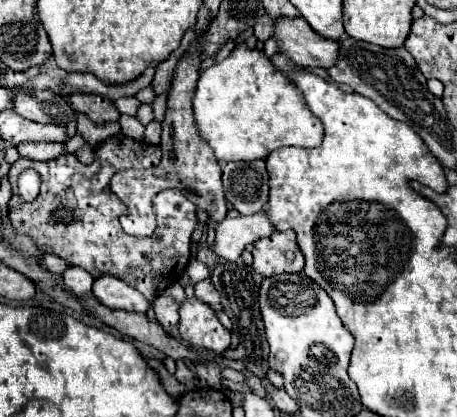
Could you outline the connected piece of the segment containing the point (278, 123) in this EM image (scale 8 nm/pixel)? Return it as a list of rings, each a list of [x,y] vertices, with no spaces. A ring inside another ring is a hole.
[[[239,43],[227,59],[201,73],[197,93],[193,97],[193,111],[199,133],[213,147],[219,163],[267,159],[271,151],[281,147],[311,149],[321,145],[323,139],[323,123],[309,111],[301,91],[297,91],[297,87],[293,87],[293,83],[285,79],[285,73],[279,71],[261,49],[249,49],[245,43]]]

